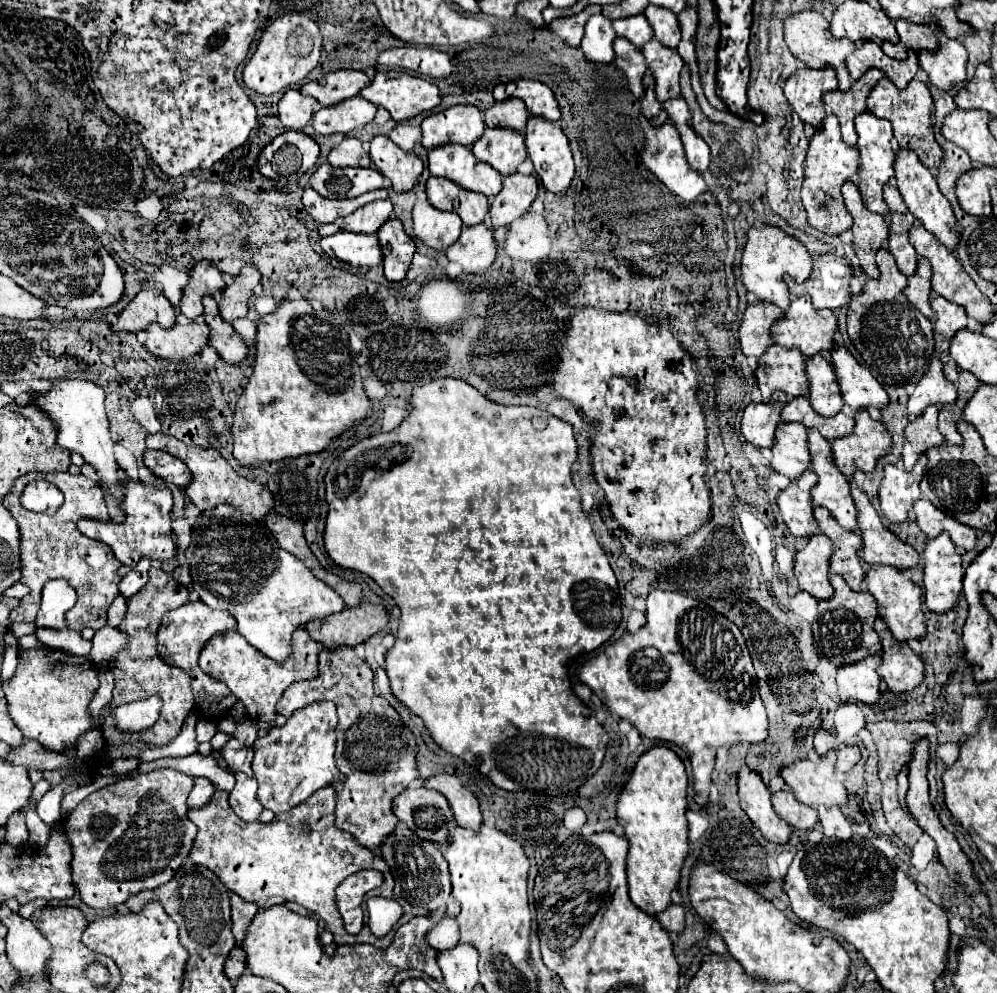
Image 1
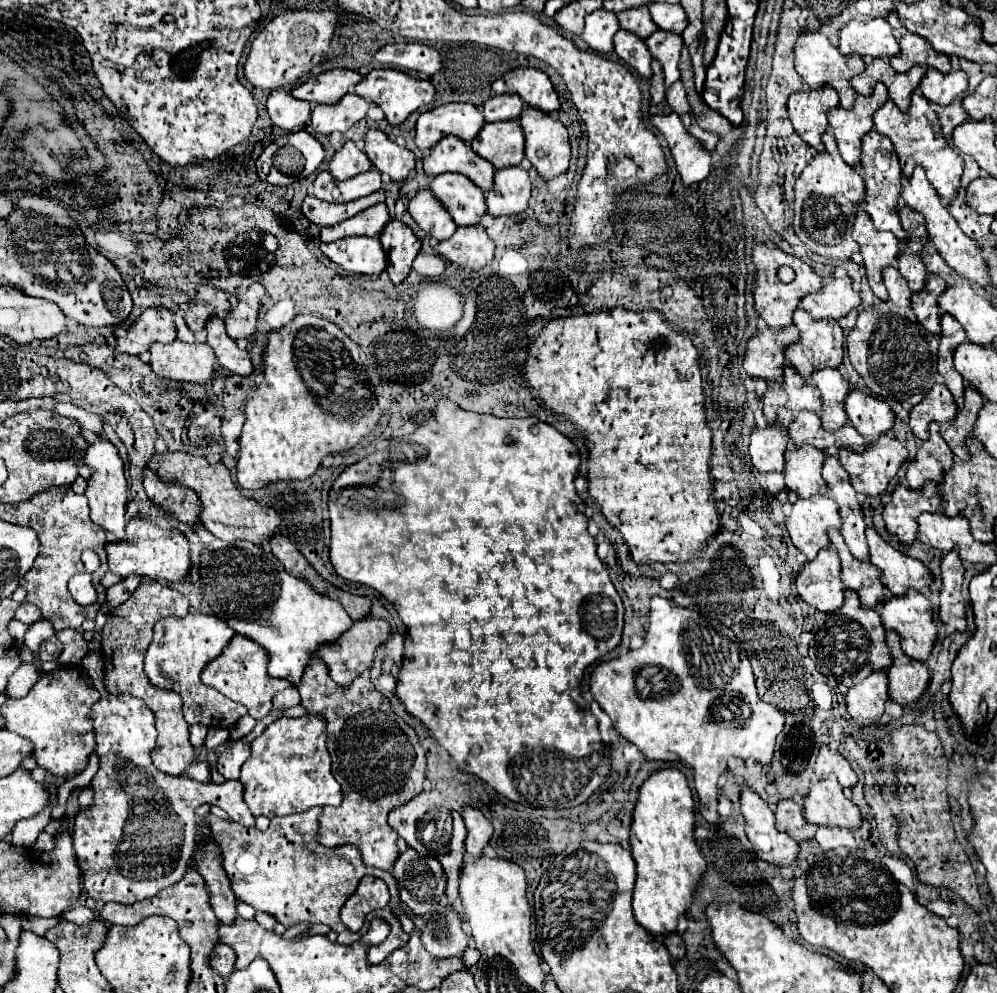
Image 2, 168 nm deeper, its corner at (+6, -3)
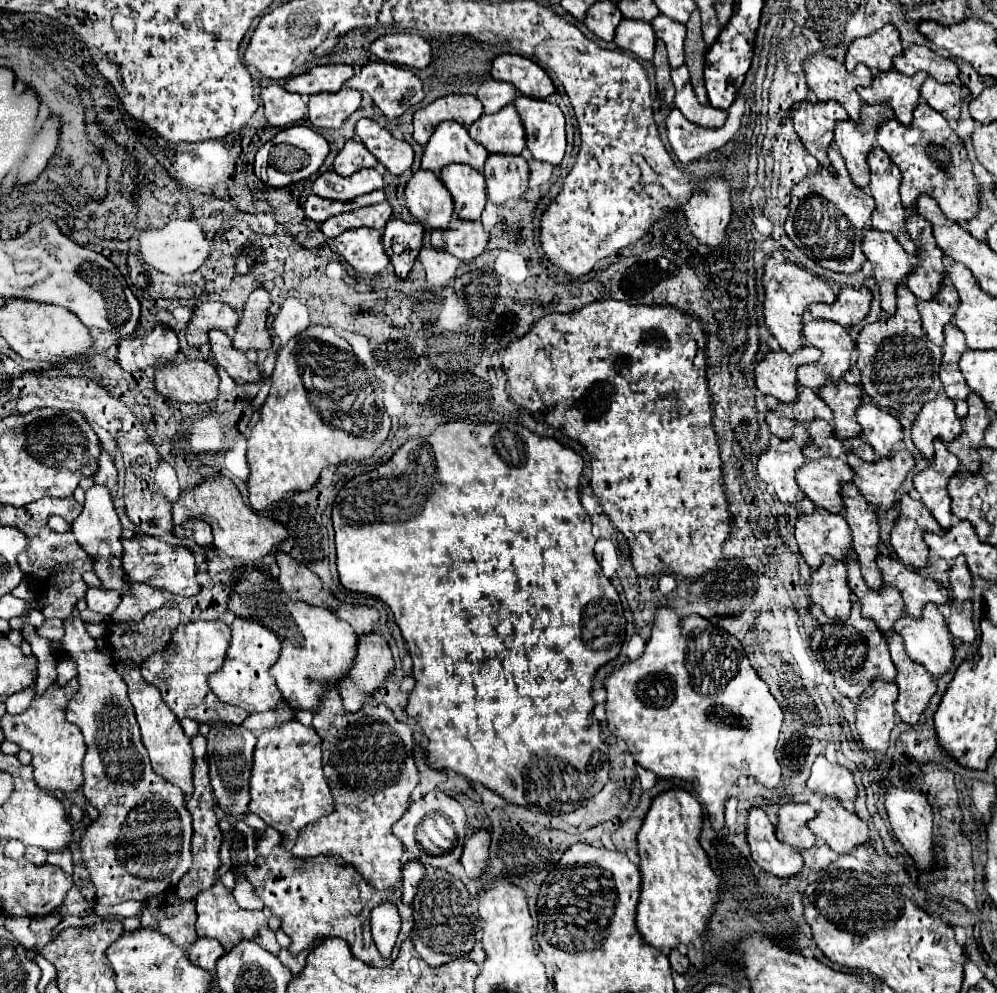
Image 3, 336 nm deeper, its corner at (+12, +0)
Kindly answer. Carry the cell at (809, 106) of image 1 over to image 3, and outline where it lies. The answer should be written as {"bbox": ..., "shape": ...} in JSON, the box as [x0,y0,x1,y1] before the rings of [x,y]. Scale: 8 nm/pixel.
{"bbox":[792,102,848,168],"shape":[[[802,102],[792,110],[794,128],[804,148],[824,166],[830,168],[828,146],[834,138],[834,126],[848,120],[846,110],[838,102]]]}

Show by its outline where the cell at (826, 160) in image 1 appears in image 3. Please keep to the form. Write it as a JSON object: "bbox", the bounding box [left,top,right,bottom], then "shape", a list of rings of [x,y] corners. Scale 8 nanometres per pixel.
{"bbox":[786,148,876,274],"shape":[[[828,148],[828,158],[830,164],[836,168],[838,176],[832,176],[826,168],[820,168],[820,172],[806,176],[800,184],[792,188],[786,234],[818,266],[832,272],[854,274],[866,262],[866,256],[862,252],[862,238],[864,228],[870,226],[868,220],[872,218],[876,204],[870,194],[854,186],[848,176],[844,158],[834,148]]]}

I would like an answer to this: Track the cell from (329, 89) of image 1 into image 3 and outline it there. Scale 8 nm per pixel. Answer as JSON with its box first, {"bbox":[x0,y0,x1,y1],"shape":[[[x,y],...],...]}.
{"bbox":[284,64,354,96],"shape":[[[322,64],[312,70],[290,78],[284,88],[288,92],[298,92],[302,96],[312,96],[320,92],[338,92],[342,84],[354,74],[354,68],[348,64]]]}

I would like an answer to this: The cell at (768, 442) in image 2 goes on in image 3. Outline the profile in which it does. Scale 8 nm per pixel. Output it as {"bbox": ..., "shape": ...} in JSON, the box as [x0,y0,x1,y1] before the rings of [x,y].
{"bbox":[758,424,812,506],"shape":[[[796,424],[792,440],[780,440],[778,448],[770,448],[758,458],[758,476],[774,488],[778,500],[786,506],[796,506],[800,502],[796,470],[806,462],[802,454],[804,444],[812,444],[812,438],[808,436],[806,426]]]}

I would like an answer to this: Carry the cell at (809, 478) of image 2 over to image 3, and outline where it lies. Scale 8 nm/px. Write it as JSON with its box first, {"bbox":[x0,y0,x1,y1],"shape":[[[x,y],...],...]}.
{"bbox":[796,458,852,514],"shape":[[[824,458],[808,460],[798,472],[796,480],[800,490],[820,508],[840,514],[844,512],[842,502],[842,484],[852,482],[852,468],[842,458]]]}

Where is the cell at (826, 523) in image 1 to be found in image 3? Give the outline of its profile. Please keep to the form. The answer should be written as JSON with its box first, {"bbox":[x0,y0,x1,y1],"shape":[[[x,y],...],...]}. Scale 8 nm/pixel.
{"bbox":[848,554,904,634],"shape":[[[850,554],[848,562],[848,584],[852,592],[858,596],[862,604],[862,616],[876,622],[876,626],[888,634],[894,628],[894,622],[904,614],[902,594],[894,586],[882,586],[882,590],[874,592],[860,574],[860,562],[854,554]]]}

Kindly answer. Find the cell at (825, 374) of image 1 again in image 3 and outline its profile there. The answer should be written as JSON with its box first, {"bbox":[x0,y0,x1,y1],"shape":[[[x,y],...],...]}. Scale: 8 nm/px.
{"bbox":[818,380,862,438],"shape":[[[828,380],[828,384],[824,388],[820,388],[818,396],[834,412],[836,438],[854,438],[860,434],[860,424],[856,422],[856,408],[860,408],[860,404],[862,404],[862,390],[858,386],[846,384],[844,380],[840,380],[834,386]]]}

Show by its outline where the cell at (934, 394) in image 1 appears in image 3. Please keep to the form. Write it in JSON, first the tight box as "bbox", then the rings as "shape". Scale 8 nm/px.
{"bbox":[912,392,962,460],"shape":[[[944,392],[932,402],[928,402],[916,416],[912,426],[914,446],[924,454],[926,460],[932,460],[934,446],[932,442],[940,438],[942,442],[954,440],[962,432],[962,422],[954,412],[952,400]]]}

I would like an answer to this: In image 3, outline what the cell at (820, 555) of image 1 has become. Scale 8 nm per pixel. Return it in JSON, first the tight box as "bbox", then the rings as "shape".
{"bbox":[808,562,852,620],"shape":[[[828,562],[812,572],[812,586],[808,586],[808,592],[832,620],[848,620],[852,608],[852,590],[848,588],[846,574],[848,570],[842,562],[834,562],[832,566]]]}

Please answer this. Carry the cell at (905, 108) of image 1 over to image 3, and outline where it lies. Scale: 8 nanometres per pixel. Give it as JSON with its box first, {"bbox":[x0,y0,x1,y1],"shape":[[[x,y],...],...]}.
{"bbox":[876,104,980,224],"shape":[[[918,104],[910,126],[904,126],[898,120],[886,120],[876,134],[876,140],[902,172],[902,202],[904,198],[918,200],[922,194],[926,194],[932,196],[944,216],[956,224],[964,224],[976,216],[980,210],[980,186],[972,172],[972,162],[968,160],[962,140],[950,128],[944,116],[932,112],[928,104]]]}

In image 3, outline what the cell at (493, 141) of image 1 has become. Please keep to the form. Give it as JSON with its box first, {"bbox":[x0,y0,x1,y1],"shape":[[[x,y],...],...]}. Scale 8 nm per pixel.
{"bbox":[468,104,526,154],"shape":[[[514,104],[504,106],[496,114],[482,114],[468,132],[490,154],[520,154],[526,146],[524,124]]]}

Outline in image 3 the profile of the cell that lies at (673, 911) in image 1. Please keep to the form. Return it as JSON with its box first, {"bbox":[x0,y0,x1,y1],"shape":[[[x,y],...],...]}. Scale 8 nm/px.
{"bbox":[668,950,688,974],"shape":[[[672,950],[670,956],[668,956],[668,960],[670,960],[670,966],[672,966],[672,970],[676,974],[686,974],[686,970],[688,970],[688,958],[684,958],[678,950]]]}

